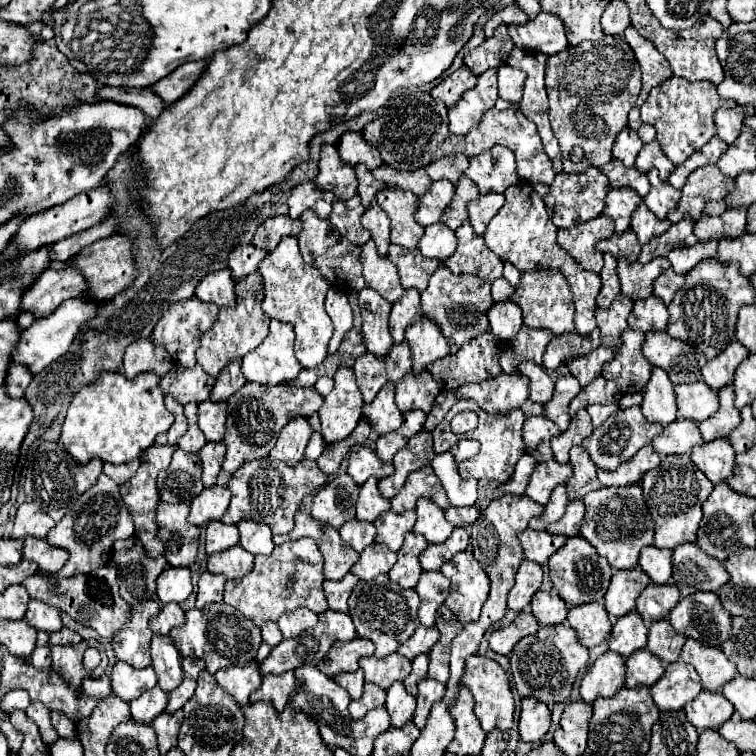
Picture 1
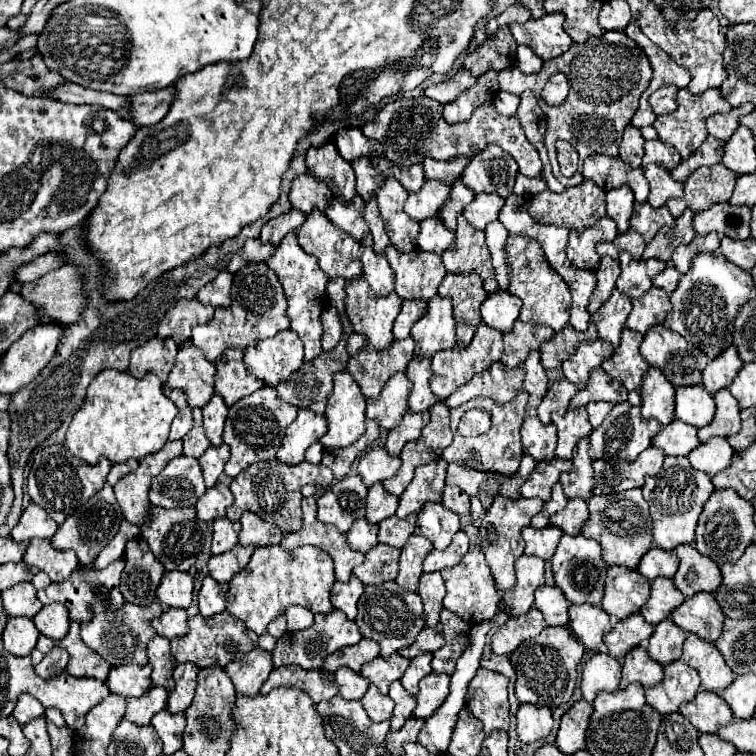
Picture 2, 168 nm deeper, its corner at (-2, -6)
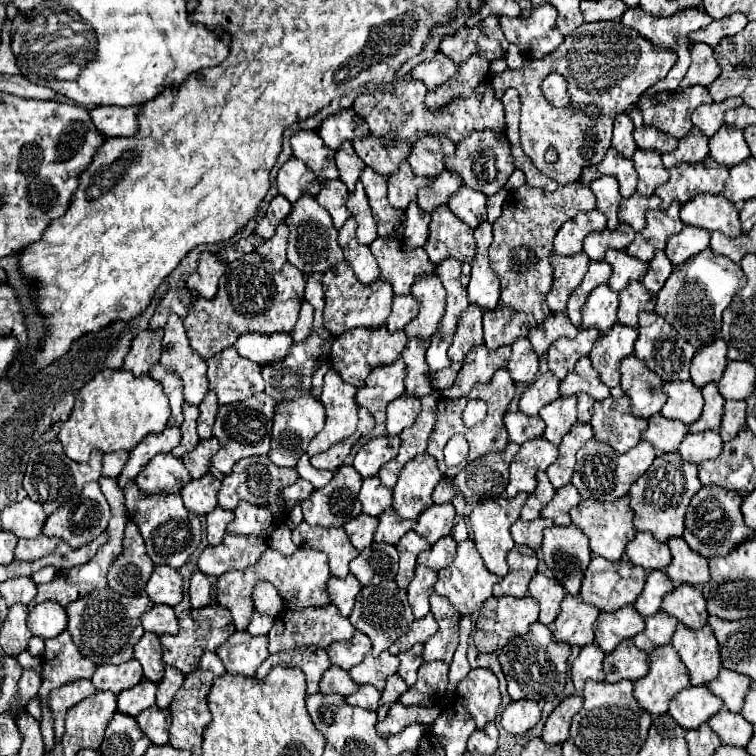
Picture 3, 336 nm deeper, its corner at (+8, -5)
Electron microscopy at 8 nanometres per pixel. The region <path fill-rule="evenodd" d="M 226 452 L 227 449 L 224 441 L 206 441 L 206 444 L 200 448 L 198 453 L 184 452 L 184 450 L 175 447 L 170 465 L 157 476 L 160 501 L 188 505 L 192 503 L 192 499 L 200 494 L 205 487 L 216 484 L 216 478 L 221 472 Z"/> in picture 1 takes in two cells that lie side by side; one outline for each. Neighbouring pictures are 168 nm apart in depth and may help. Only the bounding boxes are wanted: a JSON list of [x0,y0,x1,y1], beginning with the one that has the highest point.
[[198,442,226,487],[157,447,204,504]]

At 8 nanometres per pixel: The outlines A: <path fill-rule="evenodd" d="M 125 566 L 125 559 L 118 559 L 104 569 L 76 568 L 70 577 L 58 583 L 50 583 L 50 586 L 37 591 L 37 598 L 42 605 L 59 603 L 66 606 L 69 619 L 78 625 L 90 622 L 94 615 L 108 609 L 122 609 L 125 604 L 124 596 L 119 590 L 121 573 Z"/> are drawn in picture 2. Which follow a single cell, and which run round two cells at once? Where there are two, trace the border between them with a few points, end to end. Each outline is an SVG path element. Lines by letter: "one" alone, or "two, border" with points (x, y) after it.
A: one

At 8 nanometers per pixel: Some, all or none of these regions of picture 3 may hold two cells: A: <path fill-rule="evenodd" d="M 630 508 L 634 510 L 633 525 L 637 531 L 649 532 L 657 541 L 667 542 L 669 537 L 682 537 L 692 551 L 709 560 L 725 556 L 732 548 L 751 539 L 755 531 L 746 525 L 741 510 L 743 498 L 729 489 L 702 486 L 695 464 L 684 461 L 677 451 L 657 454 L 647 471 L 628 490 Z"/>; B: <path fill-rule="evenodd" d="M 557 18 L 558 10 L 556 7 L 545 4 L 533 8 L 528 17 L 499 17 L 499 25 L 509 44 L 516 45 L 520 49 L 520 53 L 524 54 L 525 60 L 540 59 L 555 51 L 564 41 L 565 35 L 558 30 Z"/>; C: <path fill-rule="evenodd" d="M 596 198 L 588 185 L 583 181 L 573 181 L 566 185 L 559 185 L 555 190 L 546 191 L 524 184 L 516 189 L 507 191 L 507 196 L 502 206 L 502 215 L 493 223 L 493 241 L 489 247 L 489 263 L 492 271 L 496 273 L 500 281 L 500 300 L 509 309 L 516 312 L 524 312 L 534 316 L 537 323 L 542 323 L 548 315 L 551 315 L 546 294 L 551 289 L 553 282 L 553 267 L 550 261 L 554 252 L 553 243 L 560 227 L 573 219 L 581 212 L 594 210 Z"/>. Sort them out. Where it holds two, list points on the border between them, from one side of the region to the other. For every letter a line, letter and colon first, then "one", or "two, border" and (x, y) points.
A: two, border (702, 486), (691, 497), (685, 508), (682, 536)
B: one
C: one

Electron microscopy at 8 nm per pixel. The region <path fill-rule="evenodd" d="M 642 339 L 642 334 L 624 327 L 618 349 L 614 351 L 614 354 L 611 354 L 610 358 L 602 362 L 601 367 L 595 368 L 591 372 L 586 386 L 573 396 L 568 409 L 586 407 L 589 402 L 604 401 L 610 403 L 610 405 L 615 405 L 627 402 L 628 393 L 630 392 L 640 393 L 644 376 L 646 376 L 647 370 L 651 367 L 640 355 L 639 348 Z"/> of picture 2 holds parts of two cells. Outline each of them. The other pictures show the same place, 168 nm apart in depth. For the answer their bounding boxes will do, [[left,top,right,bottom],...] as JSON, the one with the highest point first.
[[601,327,651,393],[568,367,628,409]]

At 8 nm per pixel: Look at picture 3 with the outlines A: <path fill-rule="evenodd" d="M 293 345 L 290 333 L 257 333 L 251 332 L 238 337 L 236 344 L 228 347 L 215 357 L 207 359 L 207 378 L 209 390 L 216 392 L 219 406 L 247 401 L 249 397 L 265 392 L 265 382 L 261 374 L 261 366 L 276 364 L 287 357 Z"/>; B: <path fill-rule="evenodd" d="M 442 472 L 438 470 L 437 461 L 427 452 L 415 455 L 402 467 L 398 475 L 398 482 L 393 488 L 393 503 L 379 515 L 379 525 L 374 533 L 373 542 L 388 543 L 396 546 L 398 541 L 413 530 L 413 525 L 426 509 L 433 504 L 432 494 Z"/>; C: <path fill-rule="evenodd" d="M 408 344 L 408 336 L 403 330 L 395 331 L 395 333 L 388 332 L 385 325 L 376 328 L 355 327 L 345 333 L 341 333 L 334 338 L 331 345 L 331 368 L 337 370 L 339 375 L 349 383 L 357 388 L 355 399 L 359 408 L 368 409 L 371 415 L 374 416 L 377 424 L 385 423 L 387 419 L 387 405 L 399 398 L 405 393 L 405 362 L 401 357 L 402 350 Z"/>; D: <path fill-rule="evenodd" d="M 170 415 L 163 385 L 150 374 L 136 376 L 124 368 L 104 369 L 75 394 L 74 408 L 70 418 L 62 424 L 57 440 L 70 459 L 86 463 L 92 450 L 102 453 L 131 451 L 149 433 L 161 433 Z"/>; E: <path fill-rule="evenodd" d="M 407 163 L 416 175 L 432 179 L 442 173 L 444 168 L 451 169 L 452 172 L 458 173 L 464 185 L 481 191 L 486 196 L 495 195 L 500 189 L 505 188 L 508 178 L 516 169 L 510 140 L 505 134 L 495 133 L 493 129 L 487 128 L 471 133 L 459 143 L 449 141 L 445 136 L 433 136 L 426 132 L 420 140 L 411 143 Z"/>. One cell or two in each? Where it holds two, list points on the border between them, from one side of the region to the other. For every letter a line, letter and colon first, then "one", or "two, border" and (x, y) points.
A: two, border (233, 346), (242, 356), (253, 360), (260, 366)
B: two, border (392, 505), (401, 516), (414, 522)
C: two, border (400, 356), (389, 363), (378, 364), (367, 375), (363, 384), (357, 388)
D: one
E: two, border (455, 143), (452, 154), (447, 155), (443, 159), (445, 167)

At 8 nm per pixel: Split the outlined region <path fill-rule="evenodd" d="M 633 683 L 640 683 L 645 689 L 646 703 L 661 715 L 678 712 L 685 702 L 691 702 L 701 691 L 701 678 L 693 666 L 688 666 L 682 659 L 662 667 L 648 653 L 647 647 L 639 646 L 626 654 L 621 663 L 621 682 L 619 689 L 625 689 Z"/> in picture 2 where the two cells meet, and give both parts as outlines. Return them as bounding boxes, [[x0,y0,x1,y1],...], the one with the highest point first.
[[619,646,663,689],[645,659,701,715]]

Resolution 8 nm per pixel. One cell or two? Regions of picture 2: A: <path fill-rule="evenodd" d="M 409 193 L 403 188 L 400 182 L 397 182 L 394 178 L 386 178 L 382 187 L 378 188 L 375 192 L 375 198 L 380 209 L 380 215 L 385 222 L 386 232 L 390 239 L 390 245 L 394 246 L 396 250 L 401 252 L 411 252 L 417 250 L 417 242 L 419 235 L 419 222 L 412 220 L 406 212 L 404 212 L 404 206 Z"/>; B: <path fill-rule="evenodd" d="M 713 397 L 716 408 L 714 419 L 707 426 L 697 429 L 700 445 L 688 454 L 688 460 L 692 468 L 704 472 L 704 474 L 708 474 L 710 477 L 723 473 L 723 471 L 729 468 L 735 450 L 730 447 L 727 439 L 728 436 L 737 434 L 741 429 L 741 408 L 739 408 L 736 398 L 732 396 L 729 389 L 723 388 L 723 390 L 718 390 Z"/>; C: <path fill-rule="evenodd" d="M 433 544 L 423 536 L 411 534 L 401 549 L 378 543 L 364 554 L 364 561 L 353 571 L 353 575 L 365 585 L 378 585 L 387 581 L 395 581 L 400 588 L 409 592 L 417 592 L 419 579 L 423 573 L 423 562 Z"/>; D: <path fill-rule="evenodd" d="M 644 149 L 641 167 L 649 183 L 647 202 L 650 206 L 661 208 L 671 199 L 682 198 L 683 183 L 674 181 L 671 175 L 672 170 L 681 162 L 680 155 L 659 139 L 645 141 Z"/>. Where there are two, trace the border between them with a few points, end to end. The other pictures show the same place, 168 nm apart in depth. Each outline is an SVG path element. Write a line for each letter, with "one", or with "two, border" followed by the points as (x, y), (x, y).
A: one
B: two, border (727, 438), (714, 436), (700, 443)
C: two, border (401, 549), (398, 556), (398, 570), (395, 580)
D: two, border (643, 167), (650, 163), (657, 163), (670, 173)

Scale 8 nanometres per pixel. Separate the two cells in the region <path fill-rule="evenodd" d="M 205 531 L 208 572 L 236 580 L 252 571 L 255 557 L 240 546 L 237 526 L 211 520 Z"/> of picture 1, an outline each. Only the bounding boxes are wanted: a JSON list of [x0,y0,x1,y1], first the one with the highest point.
[[205,520,239,554],[207,543,254,580]]

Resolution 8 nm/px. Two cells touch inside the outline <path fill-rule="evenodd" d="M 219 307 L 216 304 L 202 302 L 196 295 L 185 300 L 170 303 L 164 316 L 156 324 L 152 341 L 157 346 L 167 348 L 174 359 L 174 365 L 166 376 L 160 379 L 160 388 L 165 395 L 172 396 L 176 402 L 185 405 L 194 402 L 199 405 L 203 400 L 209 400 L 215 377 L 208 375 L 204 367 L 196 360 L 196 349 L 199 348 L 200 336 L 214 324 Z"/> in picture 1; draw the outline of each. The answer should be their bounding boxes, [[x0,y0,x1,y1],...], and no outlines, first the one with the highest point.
[[152,295,219,368],[159,363,215,405]]

